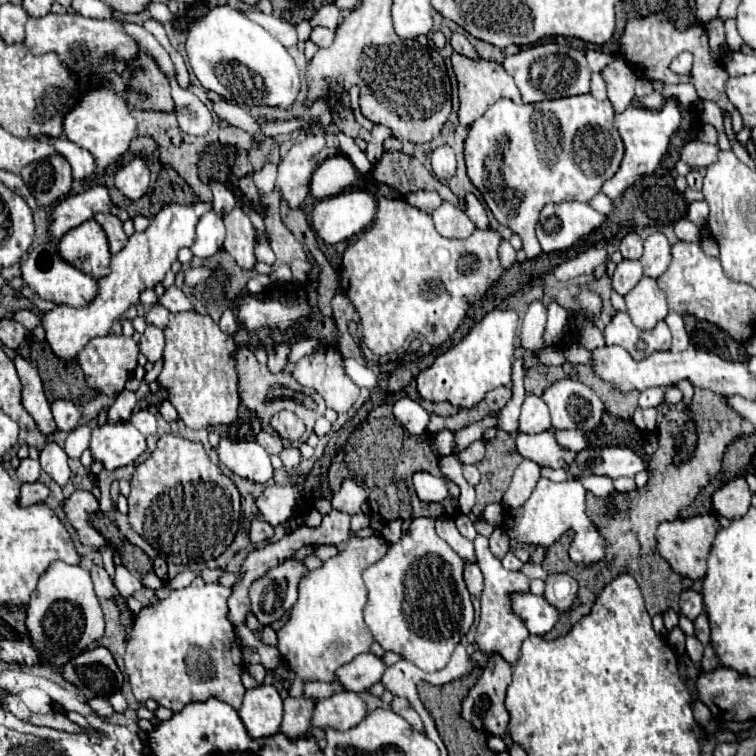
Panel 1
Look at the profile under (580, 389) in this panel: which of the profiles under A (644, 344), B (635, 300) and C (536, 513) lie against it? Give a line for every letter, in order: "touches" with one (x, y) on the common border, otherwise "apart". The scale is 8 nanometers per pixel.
A: apart
B: apart
C: apart

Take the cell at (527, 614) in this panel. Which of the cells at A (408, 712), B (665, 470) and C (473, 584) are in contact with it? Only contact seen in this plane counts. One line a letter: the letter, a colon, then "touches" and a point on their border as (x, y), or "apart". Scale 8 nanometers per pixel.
A: apart
B: touches (556, 623)
C: apart

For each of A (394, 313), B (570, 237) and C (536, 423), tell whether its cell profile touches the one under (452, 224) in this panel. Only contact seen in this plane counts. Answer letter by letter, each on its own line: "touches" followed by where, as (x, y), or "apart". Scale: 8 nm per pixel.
A: touches (444, 235)
B: apart
C: apart

